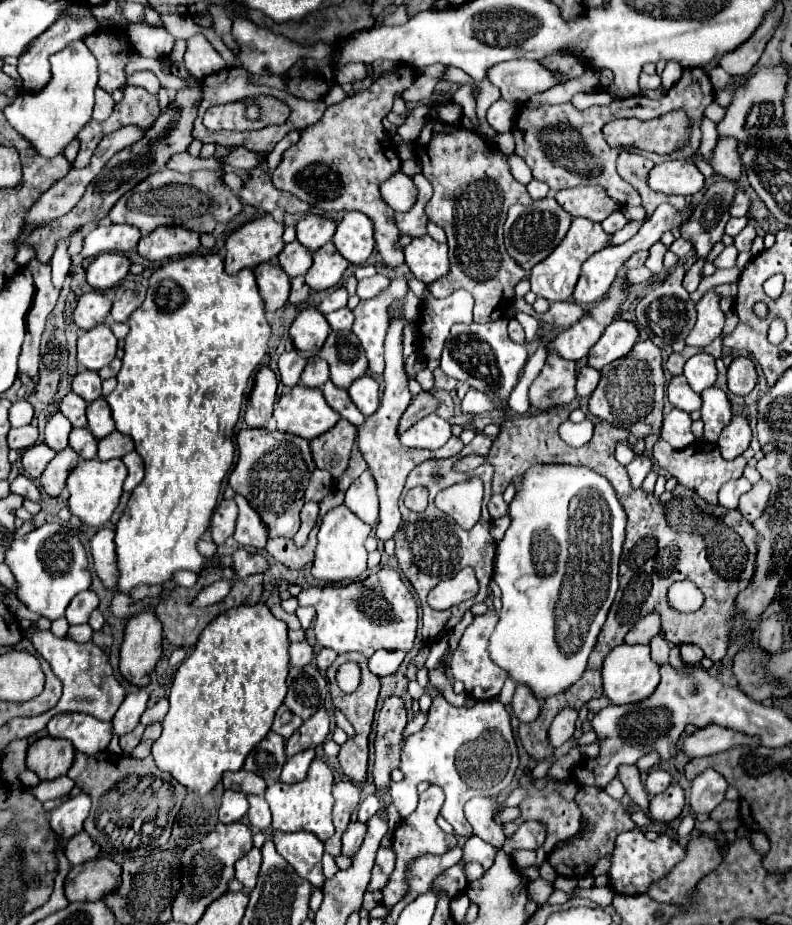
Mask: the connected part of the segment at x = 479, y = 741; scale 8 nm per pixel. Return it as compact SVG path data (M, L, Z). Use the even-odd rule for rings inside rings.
M442 696L434 698L424 728L408 736L400 752L400 770L404 780L390 784L392 804L402 818L408 817L417 807L417 786L422 780L436 784L444 790L446 800L442 816L454 826L460 836L472 836L472 826L464 818L464 804L474 796L496 798L506 790L518 768L518 750L510 726L510 714L500 700L478 700L472 708L456 708Z

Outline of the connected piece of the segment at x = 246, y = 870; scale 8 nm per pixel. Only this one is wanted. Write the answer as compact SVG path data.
M252 848L246 856L236 862L236 880L244 886L246 892L252 892L256 886L256 876L260 870L260 850Z

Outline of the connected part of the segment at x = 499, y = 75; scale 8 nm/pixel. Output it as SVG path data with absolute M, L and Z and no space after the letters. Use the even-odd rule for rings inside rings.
M536 60L500 62L488 68L488 80L500 88L504 100L516 104L524 104L532 94L544 92L556 84L554 74Z

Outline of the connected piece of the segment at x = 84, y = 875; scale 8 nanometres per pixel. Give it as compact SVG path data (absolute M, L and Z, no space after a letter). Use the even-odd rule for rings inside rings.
M94 858L80 866L72 866L66 876L66 898L70 902L100 900L120 882L120 864L110 858Z

